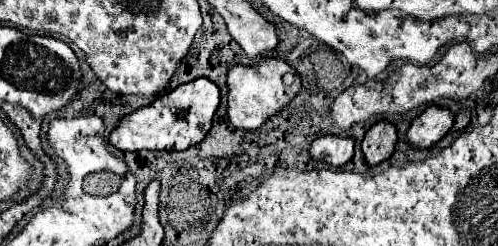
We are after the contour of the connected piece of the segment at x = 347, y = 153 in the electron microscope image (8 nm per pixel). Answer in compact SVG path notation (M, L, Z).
M321 136L317 140L313 140L309 154L315 160L323 160L331 166L343 166L345 162L349 162L353 158L353 146L355 146L355 138L343 138L343 136Z

